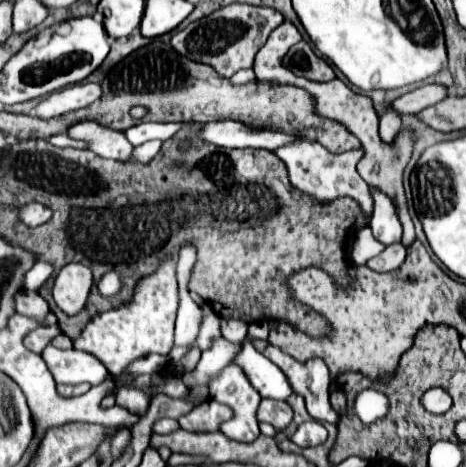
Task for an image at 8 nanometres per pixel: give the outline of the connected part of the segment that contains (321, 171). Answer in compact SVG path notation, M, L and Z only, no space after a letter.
M298 139L294 143L288 143L284 147L278 149L278 157L286 163L288 167L288 177L290 183L304 195L310 195L316 203L330 203L334 199L340 197L350 197L354 199L362 213L366 215L366 211L372 209L372 193L368 183L358 175L356 171L356 163L364 157L364 149L352 149L340 155L334 155L330 151L326 151L320 143L312 143L306 139Z

